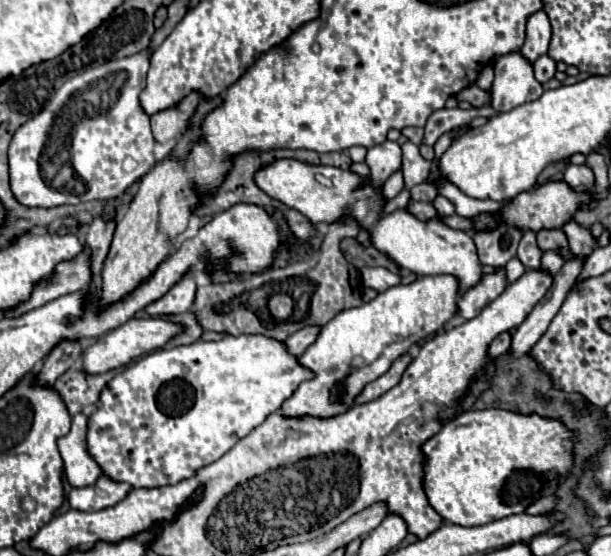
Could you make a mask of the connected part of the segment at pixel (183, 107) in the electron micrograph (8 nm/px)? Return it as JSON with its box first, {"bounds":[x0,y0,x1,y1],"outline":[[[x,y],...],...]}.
{"bounds":[150,91,202,143],"outline":[[[192,91],[178,105],[150,115],[154,139],[158,143],[166,143],[166,141],[180,137],[184,133],[184,129],[188,127],[188,121],[192,119],[200,101],[202,101],[202,95],[198,91]]]}

